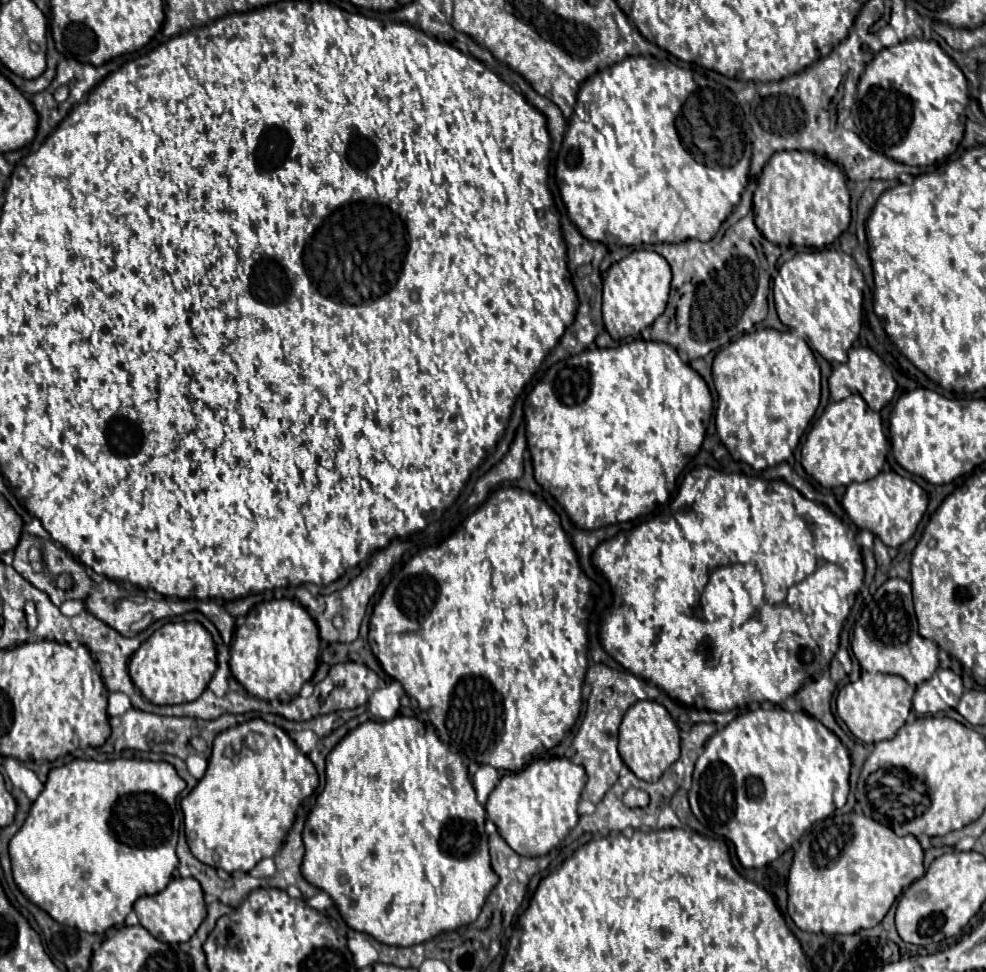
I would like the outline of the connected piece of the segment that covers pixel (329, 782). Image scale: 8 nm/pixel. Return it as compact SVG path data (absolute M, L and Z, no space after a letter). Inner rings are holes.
M398 714L396 718L388 722L374 722L368 720L360 724L358 728L350 730L338 744L336 748L326 756L326 782L322 794L316 798L316 804L312 812L306 818L304 830L302 830L302 840L306 846L304 860L302 860L302 876L316 888L328 892L342 916L342 920L358 932L370 934L382 944L396 946L396 948L406 948L414 944L428 942L436 938L440 932L450 932L456 930L464 924L470 924L478 918L488 894L492 888L498 884L498 874L492 870L490 864L490 854L488 854L488 836L485 832L486 810L478 800L476 800L476 790L470 782L468 768L464 766L462 758L454 752L450 746L442 742L438 735L429 729L424 723L418 722L416 718L402 716ZM340 874L348 876L348 882L342 884L338 878Z

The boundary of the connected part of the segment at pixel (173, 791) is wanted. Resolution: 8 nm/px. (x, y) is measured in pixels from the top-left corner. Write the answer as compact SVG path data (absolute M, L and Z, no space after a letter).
M118 758L118 760L108 760L108 762L96 762L96 760L74 760L62 768L52 768L48 774L48 780L44 784L42 794L36 798L36 802L30 808L30 814L22 828L12 836L10 840L10 860L14 856L12 864L12 874L18 884L18 888L42 910L46 910L56 922L78 928L84 932L96 932L102 934L112 926L124 924L124 918L130 914L134 902L140 896L148 894L158 894L160 890L166 888L166 884L172 878L174 868L178 866L178 856L176 856L176 842L178 842L178 794L186 788L186 782L176 774L174 766L168 762L152 762L152 760L135 758Z

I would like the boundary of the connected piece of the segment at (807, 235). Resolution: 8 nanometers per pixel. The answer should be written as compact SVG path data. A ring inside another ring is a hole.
M776 152L764 166L754 192L756 228L778 246L824 248L832 244L851 221L850 194L844 172L814 152Z

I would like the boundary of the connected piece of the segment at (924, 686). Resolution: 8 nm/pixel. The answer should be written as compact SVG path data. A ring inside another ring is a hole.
M939 668L930 680L916 686L912 708L921 716L938 714L956 707L962 692L960 676L950 669Z

